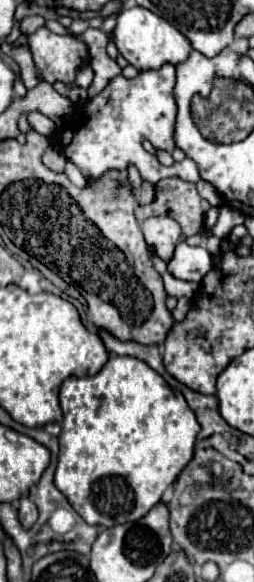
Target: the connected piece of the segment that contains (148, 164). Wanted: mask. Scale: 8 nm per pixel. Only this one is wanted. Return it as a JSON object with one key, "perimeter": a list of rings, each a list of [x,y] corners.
{"perimeter":[[[162,64],[162,68],[140,72],[136,78],[116,76],[108,86],[92,100],[86,100],[76,106],[74,114],[64,122],[58,136],[58,144],[64,150],[64,156],[70,158],[86,178],[98,178],[106,170],[126,170],[128,164],[134,164],[142,178],[156,184],[162,178],[180,178],[186,182],[198,182],[198,166],[194,160],[184,158],[172,166],[162,166],[150,152],[144,150],[142,140],[148,140],[154,148],[174,150],[174,120],[176,120],[176,102],[172,88],[176,82],[174,64]]]}

